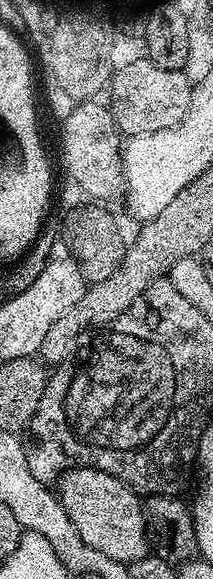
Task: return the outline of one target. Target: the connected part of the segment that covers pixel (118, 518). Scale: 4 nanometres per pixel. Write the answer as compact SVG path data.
M67 469L56 485L56 494L68 513L72 526L79 532L80 539L88 547L100 551L100 555L108 555L108 559L133 563L147 556L152 549L152 537L148 532L148 518L144 501L126 482L116 479L99 469Z

